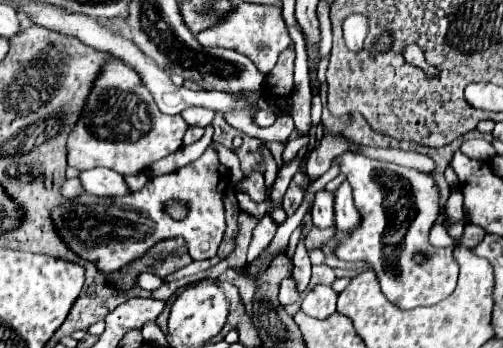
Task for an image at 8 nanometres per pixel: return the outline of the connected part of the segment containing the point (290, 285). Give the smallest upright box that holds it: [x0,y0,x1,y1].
[278,277,300,305]

